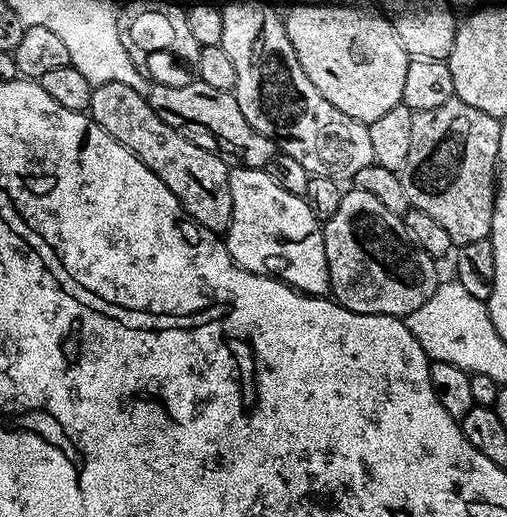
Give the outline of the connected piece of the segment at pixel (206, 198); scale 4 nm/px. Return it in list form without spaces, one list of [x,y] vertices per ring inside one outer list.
[[[110,81],[106,85],[93,87],[87,114],[92,116],[93,121],[103,131],[110,133],[110,137],[114,137],[114,141],[118,141],[126,150],[134,153],[134,157],[138,157],[138,161],[142,161],[142,165],[146,165],[146,169],[150,169],[160,178],[162,185],[166,185],[166,189],[170,189],[170,193],[174,193],[174,197],[178,197],[178,201],[184,207],[184,212],[199,227],[205,227],[217,233],[227,232],[232,220],[232,198],[230,197],[230,177],[228,176],[230,167],[220,156],[194,145],[194,141],[182,137],[182,133],[178,133],[178,129],[170,129],[170,125],[166,125],[166,121],[162,121],[162,117],[158,117],[158,113],[154,113],[154,109],[150,109],[147,98],[139,95],[134,89],[130,89],[130,85],[122,85],[122,81]]]

